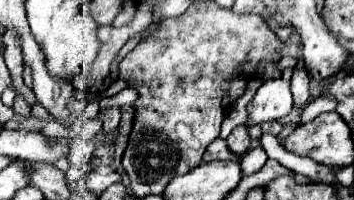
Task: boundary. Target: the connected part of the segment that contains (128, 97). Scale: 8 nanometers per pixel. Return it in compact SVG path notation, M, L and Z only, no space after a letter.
M125 87L125 89L119 91L115 97L103 97L103 99L101 99L101 109L109 107L109 105L119 105L119 107L123 107L123 105L133 105L137 99L139 99L139 97L137 97L137 89L135 89L135 87Z

